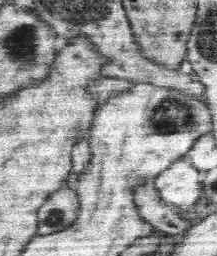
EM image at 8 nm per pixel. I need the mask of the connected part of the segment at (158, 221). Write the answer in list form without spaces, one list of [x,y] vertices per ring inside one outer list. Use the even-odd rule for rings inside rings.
[[[153,181],[135,186],[134,200],[139,215],[147,219],[155,230],[161,234],[180,236],[189,230],[191,223],[173,211],[173,208],[161,200],[158,190],[154,188]]]

